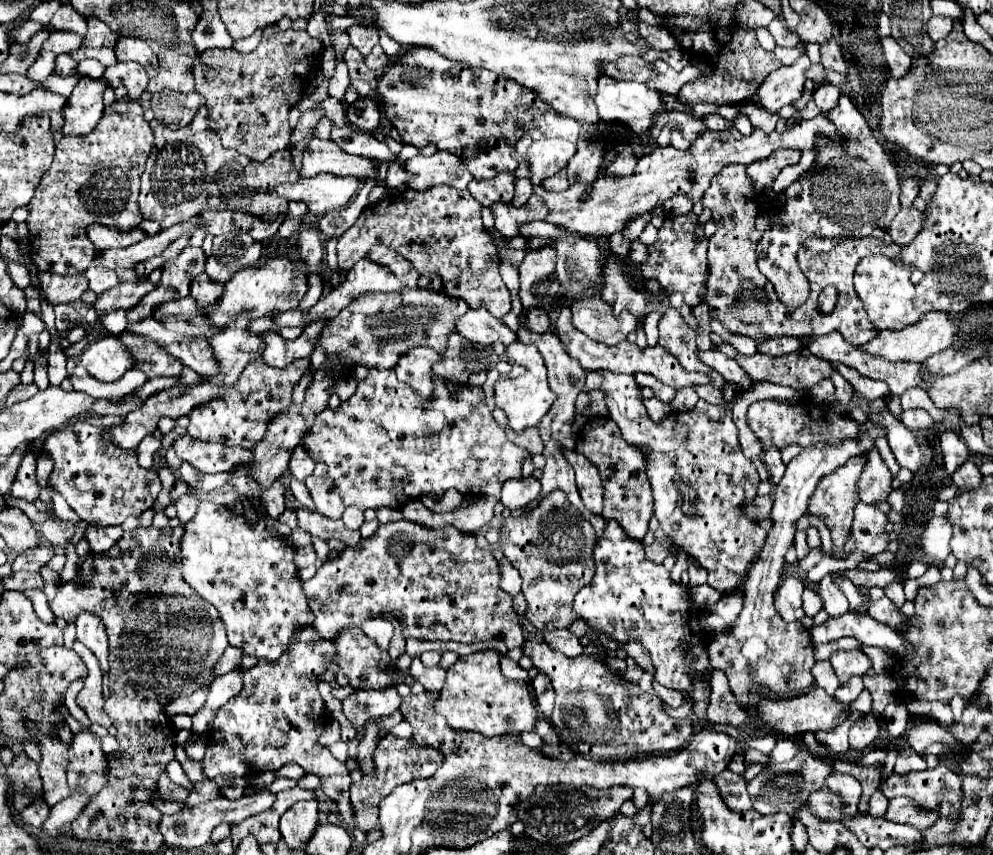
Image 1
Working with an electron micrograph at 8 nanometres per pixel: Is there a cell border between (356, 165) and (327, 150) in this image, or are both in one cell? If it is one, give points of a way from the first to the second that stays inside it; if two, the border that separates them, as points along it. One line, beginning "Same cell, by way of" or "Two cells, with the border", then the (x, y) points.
Same cell, by way of (340, 160)

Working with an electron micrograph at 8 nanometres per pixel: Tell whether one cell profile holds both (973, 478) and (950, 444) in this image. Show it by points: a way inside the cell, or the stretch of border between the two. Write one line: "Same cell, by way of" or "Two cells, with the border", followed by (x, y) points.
Two cells, with the border (950, 476), (953, 475), (953, 473), (964, 462), (966, 462), (966, 460), (971, 458)

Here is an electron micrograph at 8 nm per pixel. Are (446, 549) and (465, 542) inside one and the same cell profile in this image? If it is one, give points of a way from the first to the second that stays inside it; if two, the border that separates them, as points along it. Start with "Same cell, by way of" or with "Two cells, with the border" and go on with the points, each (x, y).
Same cell, by way of (456, 549)

